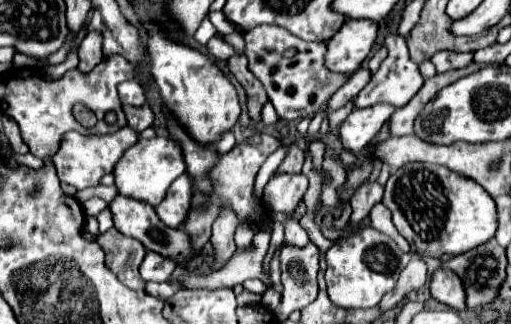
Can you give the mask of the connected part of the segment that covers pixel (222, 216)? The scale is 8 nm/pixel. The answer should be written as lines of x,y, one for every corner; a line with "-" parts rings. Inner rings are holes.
223,203
215,223
213,223
213,237
211,243
217,251
217,261
213,263
215,269
221,269
225,265
225,261
235,253
235,227
239,223
239,217
235,215
235,211
231,211
231,207
227,207
227,203

